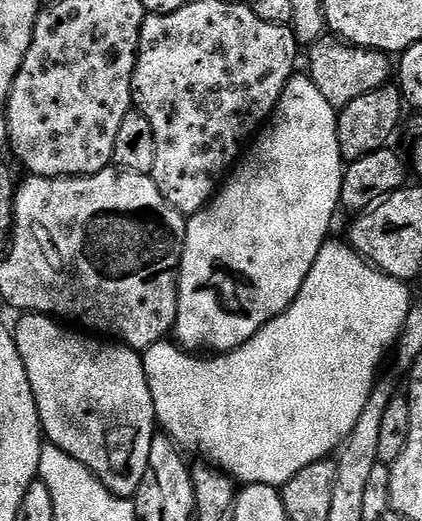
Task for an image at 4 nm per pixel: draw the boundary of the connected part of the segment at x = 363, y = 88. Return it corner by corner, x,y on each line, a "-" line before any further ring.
324,35
309,46
310,69
308,76
320,95
328,99
335,111
341,111
360,95
368,95
368,91
376,91
387,84
392,77
392,61
389,56
375,49
360,49
357,45
347,45
345,41
333,36

